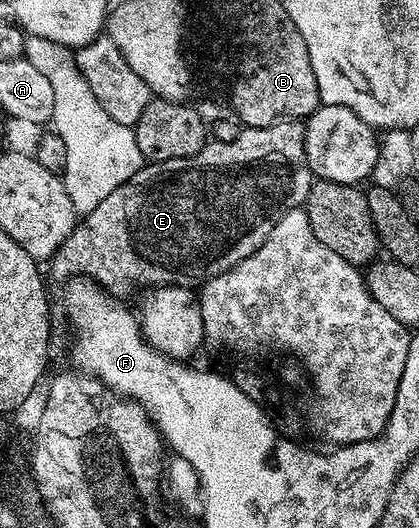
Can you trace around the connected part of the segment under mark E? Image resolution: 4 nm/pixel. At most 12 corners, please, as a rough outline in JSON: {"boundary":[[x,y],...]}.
{"boundary":[[305,125],[146,162],[53,254],[118,300],[196,288],[309,195]]}

